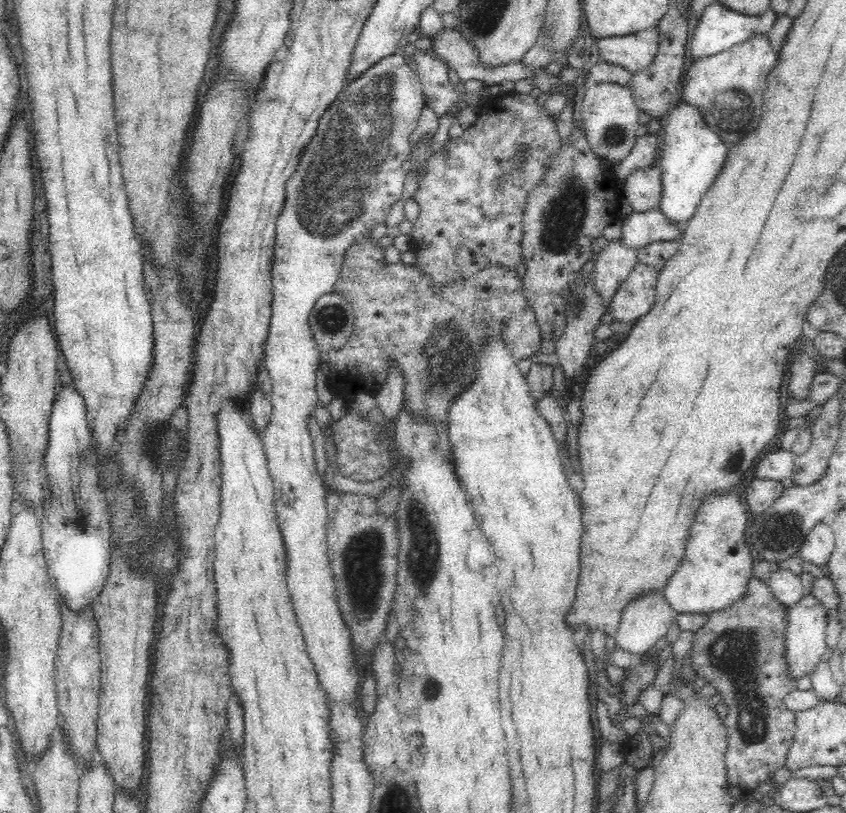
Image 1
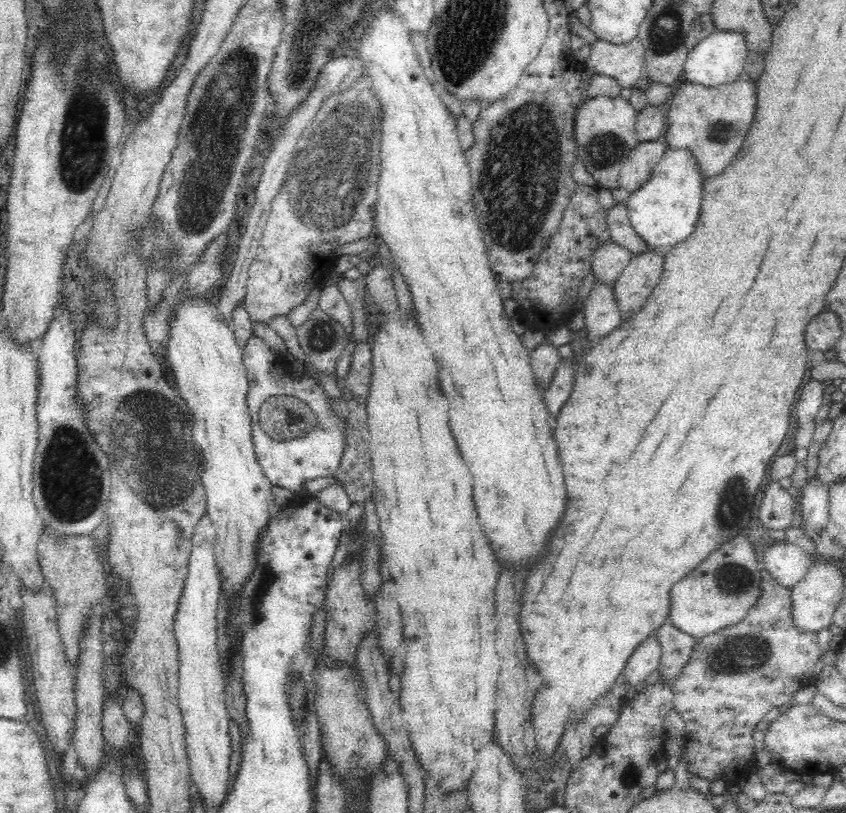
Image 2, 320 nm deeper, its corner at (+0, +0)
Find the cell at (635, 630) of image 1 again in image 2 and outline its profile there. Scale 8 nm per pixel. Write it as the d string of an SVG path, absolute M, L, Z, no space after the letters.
M652 634L644 643L638 645L623 668L628 694L640 687L640 684L644 684L648 676L657 670L660 660L660 645L658 639Z

